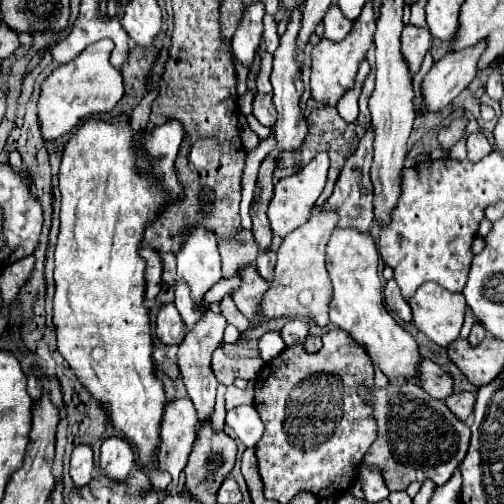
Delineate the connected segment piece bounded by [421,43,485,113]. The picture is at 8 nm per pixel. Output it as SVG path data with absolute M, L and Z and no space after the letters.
M479 43L471 49L447 53L439 59L421 81L421 101L431 113L447 107L477 75L477 59L485 45Z

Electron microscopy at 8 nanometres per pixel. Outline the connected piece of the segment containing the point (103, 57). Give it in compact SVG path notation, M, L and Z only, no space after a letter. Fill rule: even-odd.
M101 39L83 49L71 63L59 65L41 85L41 97L37 101L37 117L41 125L41 137L53 141L71 133L91 113L107 113L123 97L121 73L109 63L113 51L111 39Z

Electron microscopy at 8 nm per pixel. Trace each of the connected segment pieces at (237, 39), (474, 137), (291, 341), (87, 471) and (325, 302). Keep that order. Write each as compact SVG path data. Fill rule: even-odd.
M261 1L245 5L245 13L243 13L243 17L235 29L235 35L231 39L231 49L245 67L251 67L255 51L261 43L263 15L265 15L265 5Z
M477 131L477 133L471 133L469 137L467 137L467 159L469 161L479 161L479 159L483 159L487 153L491 153L493 149L491 149L491 143L487 141L487 137L481 133L481 131Z
M293 319L285 323L285 327L281 329L281 337L285 345L303 345L307 333L309 333L309 323L301 319Z
M79 445L71 453L71 469L69 475L77 487L83 487L91 481L95 461L93 461L93 451L87 445Z
M317 211L317 215L313 213L307 223L303 223L283 239L277 251L275 277L269 291L263 295L263 305L259 305L259 321L255 321L253 325L261 325L263 321L279 317L315 317L315 323L319 327L329 325L331 283L325 269L325 247L335 225L335 211Z

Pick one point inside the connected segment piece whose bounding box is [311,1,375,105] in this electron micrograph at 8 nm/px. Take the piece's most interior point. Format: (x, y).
(334, 65)

